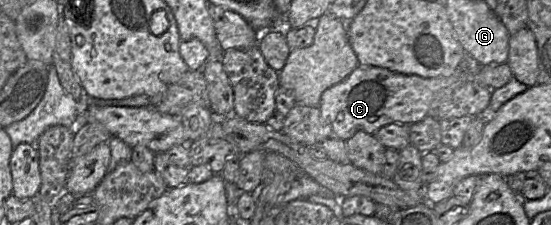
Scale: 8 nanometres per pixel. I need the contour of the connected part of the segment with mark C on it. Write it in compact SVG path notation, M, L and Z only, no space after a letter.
M507 63L502 65L483 66L476 74L461 73L458 69L449 77L423 78L416 75L403 75L385 68L374 66L358 66L345 80L323 92L319 103L319 110L323 120L329 124L333 132L343 141L351 139L358 131L374 135L389 124L411 125L420 122L427 116L434 116L435 110L443 102L446 95L467 81L473 81L489 89L498 89L506 85L513 78L512 71Z

